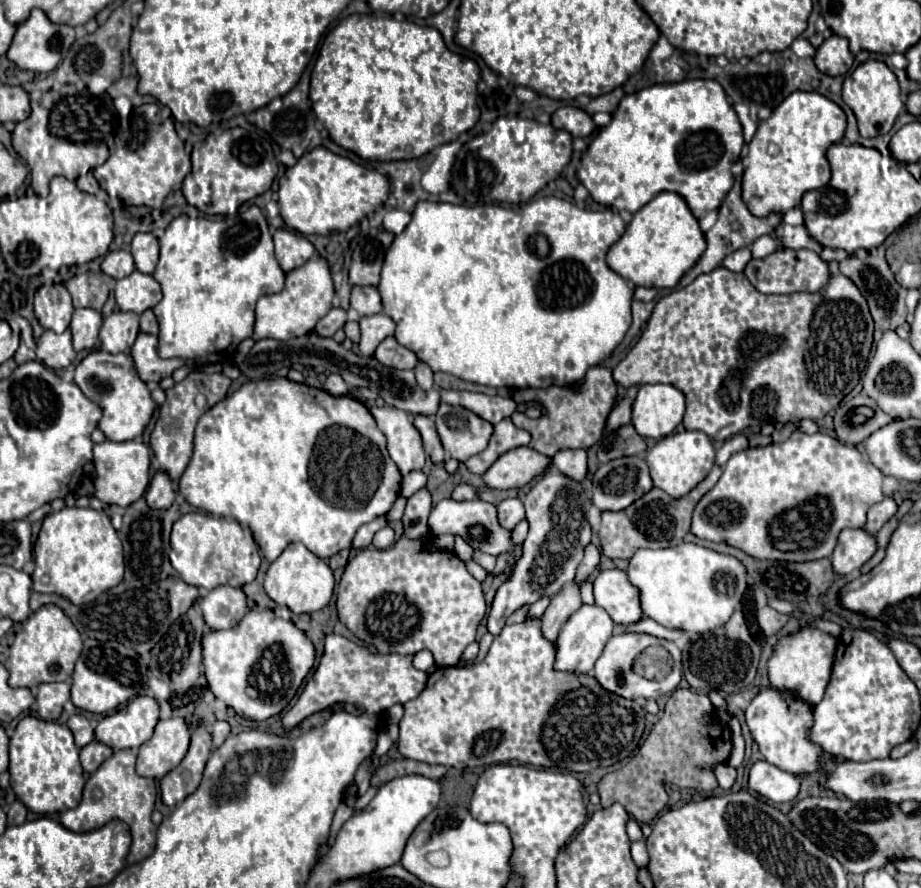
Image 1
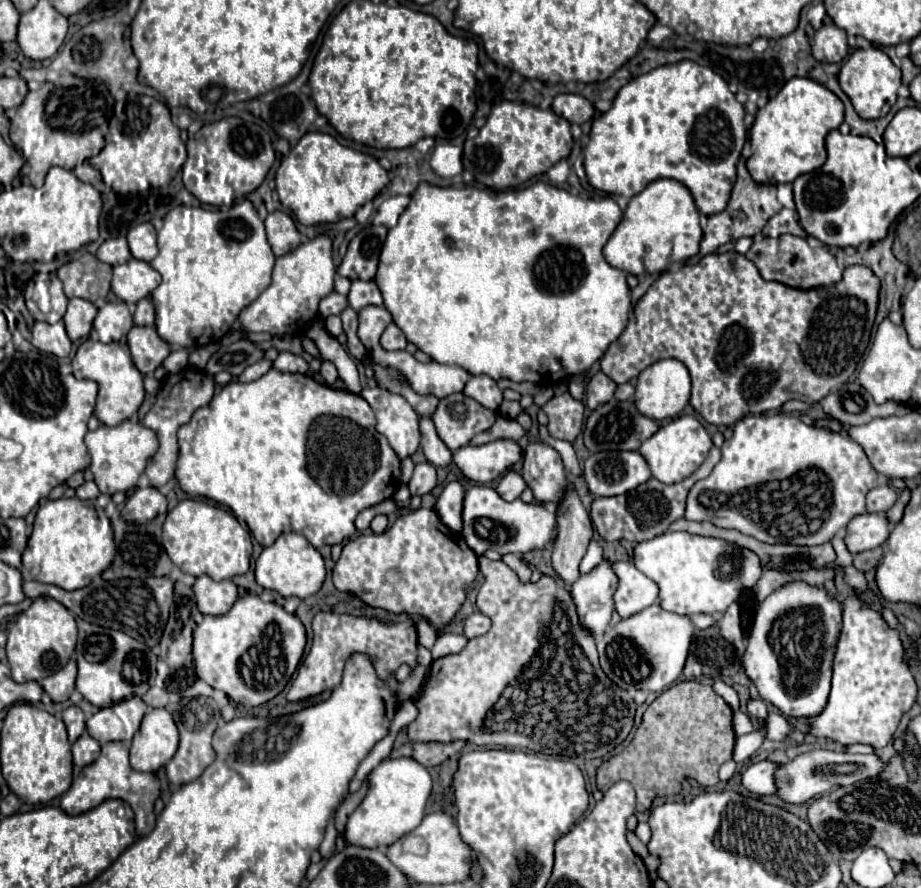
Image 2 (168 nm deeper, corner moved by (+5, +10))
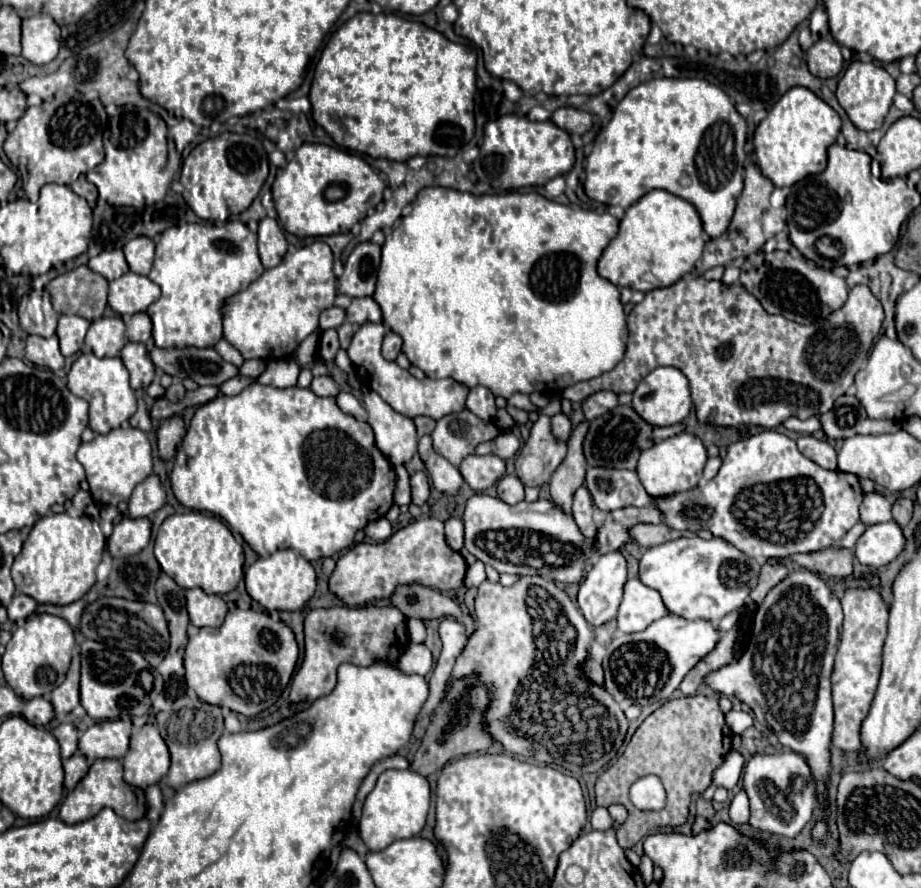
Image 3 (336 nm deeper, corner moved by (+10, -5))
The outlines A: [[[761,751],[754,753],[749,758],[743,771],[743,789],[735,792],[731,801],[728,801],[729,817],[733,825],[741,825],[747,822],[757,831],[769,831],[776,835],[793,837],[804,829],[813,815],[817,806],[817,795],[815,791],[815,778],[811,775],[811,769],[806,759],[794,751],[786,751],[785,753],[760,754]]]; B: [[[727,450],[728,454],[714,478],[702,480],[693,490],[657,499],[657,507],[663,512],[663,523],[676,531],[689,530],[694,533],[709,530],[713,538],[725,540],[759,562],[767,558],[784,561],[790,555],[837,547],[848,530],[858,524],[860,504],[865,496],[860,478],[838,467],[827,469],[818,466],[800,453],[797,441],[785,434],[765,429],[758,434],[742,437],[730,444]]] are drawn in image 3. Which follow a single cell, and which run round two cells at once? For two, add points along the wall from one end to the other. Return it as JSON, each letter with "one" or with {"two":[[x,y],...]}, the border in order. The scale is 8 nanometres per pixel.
{"A":{"two":[[744,789],[749,800],[749,821]]},"B":"one"}

